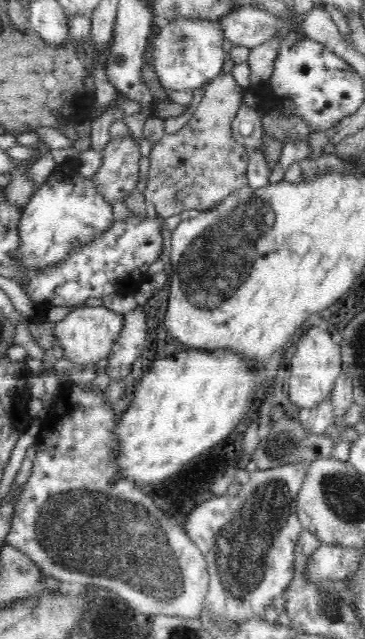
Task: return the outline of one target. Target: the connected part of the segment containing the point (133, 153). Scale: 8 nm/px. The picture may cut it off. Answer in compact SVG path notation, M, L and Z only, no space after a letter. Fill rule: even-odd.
M132 134L126 138L113 139L105 148L103 148L103 162L97 169L97 174L92 180L97 187L99 194L104 196L104 199L109 204L115 202L124 202L125 196L129 196L136 190L139 182L139 159L142 157L139 151L139 144L135 143Z

